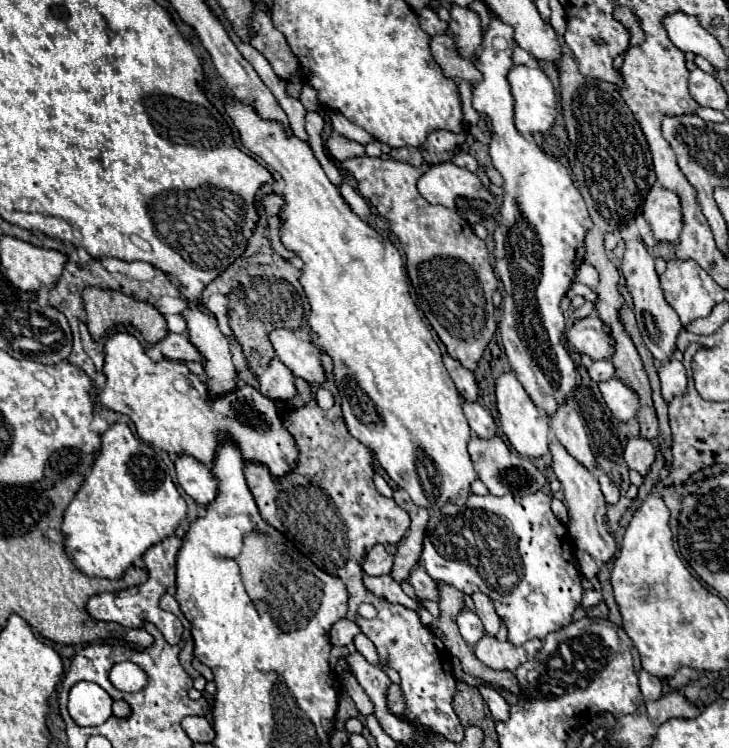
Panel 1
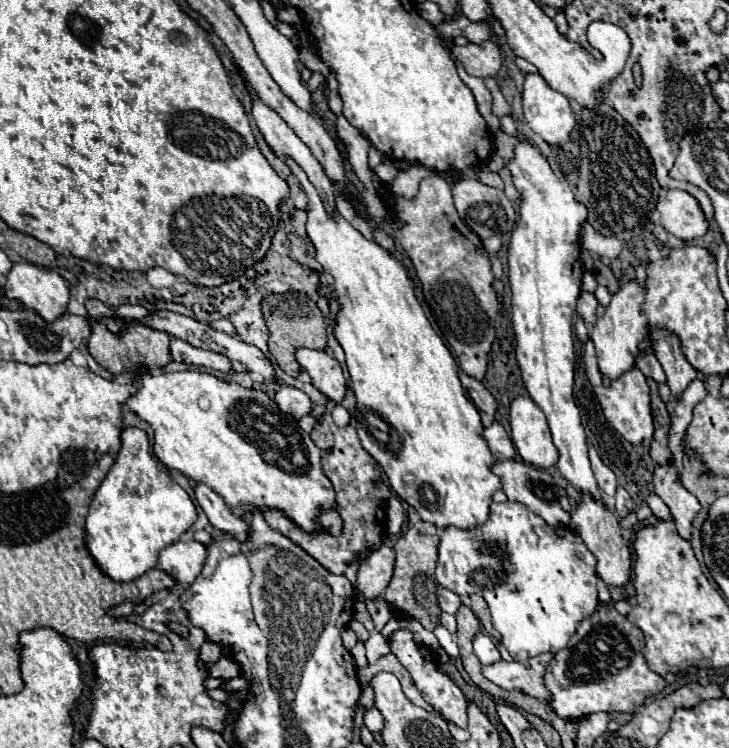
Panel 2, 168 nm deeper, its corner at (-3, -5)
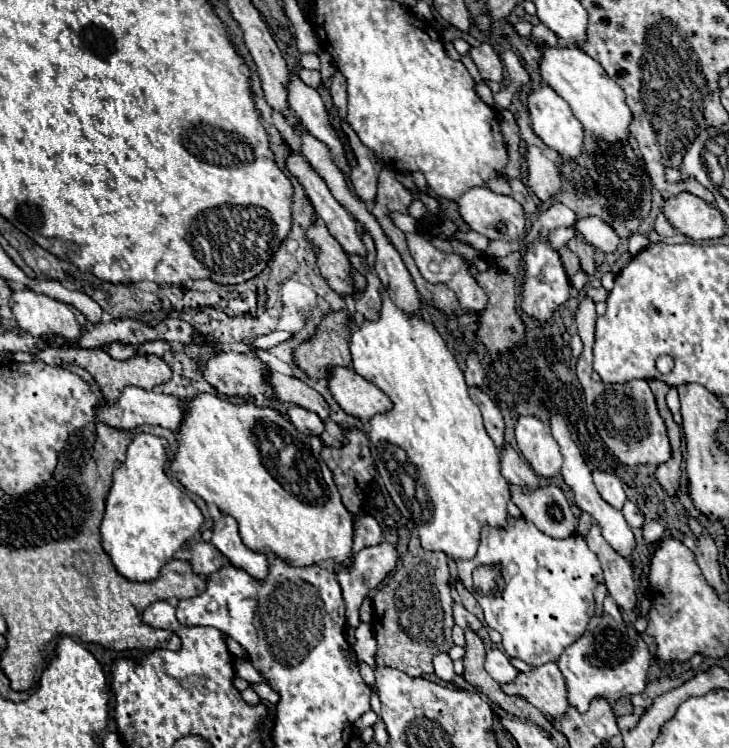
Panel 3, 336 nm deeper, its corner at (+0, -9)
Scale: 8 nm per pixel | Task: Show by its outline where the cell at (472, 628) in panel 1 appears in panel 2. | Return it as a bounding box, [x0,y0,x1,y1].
[473,632,501,664]

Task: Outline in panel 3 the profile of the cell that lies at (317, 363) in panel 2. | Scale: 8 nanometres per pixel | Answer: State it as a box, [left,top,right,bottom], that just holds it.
[328,366,390,420]

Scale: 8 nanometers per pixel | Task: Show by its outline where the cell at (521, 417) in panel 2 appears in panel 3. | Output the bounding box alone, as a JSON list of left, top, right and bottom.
[516,416,562,478]

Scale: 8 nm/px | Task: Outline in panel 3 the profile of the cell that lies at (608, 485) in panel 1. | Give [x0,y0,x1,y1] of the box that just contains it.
[622,500,644,528]

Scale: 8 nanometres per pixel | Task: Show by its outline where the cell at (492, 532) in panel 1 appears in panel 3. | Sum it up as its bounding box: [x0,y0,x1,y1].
[450,516,604,666]

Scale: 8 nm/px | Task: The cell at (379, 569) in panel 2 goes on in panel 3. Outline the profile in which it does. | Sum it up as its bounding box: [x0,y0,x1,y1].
[336,542,398,628]

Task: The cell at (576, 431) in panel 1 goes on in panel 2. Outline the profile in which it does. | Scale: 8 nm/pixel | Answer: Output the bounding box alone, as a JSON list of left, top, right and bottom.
[589,446,617,498]

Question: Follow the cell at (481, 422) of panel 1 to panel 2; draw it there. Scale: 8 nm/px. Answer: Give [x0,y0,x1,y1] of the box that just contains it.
[483,422,517,460]

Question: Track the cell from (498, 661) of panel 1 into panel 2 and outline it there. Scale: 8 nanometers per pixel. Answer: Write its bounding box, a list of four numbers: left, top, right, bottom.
[483,654,553,700]

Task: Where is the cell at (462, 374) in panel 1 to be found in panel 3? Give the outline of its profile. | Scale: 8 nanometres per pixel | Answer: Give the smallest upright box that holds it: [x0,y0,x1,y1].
[468,388,504,448]

